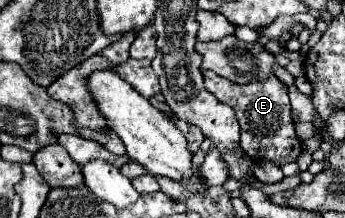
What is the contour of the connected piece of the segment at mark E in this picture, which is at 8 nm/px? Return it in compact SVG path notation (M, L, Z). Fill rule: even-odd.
M205 71L205 87L211 91L221 103L229 105L237 113L237 121L241 125L241 149L251 159L269 159L275 161L279 167L285 163L297 161L301 153L301 141L295 135L293 119L291 119L291 105L287 87L273 75L267 81L257 81L251 85L237 85L213 71Z

